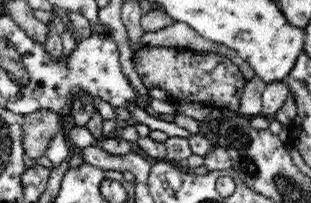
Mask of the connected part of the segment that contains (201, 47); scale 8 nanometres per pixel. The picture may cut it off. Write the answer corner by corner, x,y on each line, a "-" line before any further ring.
173,21
165,28
157,31
144,32
141,37
143,46
181,47
194,51
211,51
229,57
240,69
246,80
255,78
256,74
251,65
239,58
239,55
223,44
211,42
200,36
189,24

